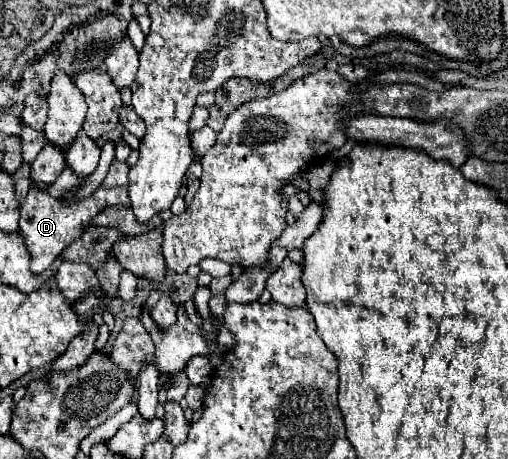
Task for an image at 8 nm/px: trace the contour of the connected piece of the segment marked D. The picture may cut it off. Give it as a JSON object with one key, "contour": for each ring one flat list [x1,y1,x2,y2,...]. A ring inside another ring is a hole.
{"contour":[[113,161,111,169,103,181,103,185,89,195,83,201,77,203,67,203,61,199,53,199,49,193,39,191,37,187,29,189,27,199,21,205,21,219,19,219,19,231,25,235,25,247,31,255,31,273,33,275,41,275,43,271,47,271,51,267,51,263,57,259,57,255,69,245,73,243,83,229,89,227,89,219,93,219,105,205,115,205,115,203,125,203,129,201,129,193,127,193,127,173,129,173,129,165,123,161]]}

